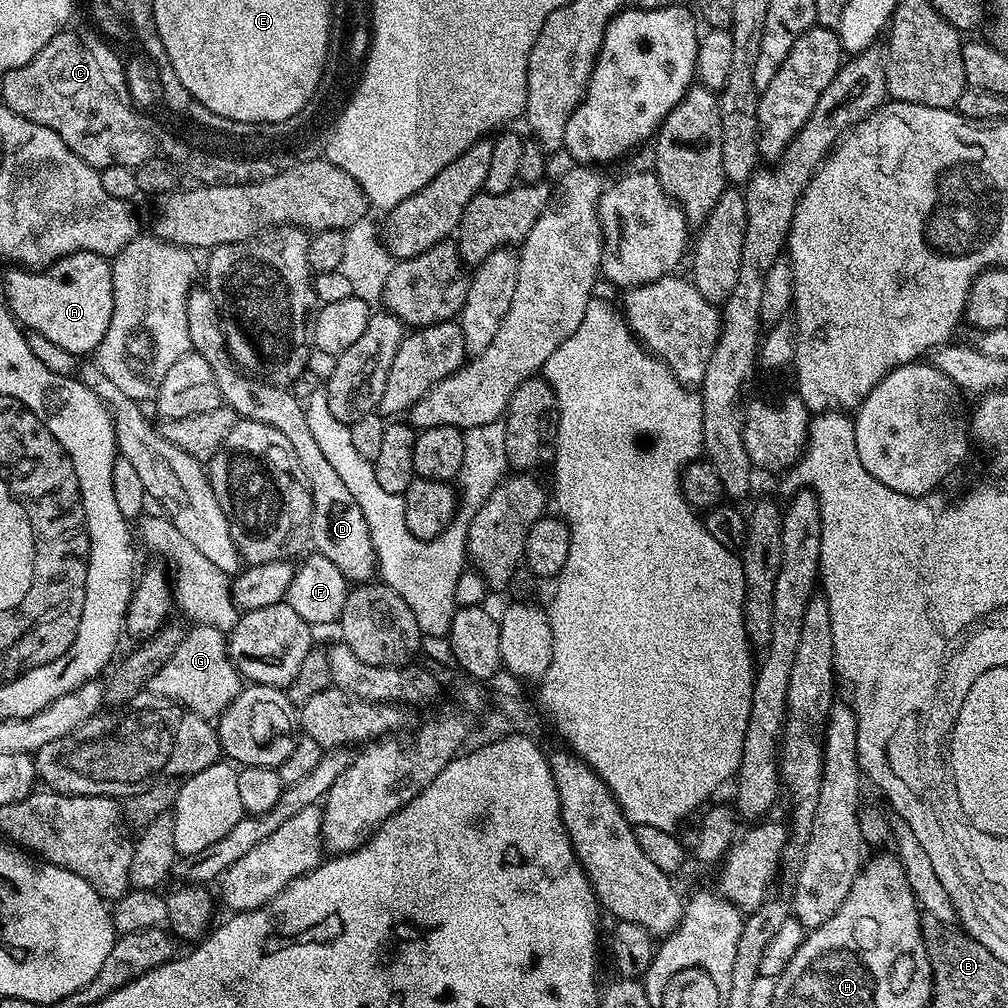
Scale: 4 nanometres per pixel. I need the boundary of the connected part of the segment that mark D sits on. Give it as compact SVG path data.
M196 286L189 291L186 330L190 330L191 351L199 352L202 358L206 358L206 362L210 362L210 370L214 370L221 401L227 407L233 408L237 417L266 422L266 426L282 430L290 446L294 446L294 454L298 454L298 462L312 495L311 547L316 547L313 549L319 555L330 558L330 562L334 562L334 566L338 566L338 570L342 570L342 574L350 582L371 581L378 572L378 550L372 544L370 528L366 526L366 514L362 514L362 506L354 502L354 494L350 494L346 482L338 478L334 466L330 466L322 449L318 447L318 441L312 437L301 398L288 388L267 384L262 379L241 372L232 363L228 347L224 345L222 317L216 311L216 303L207 287Z

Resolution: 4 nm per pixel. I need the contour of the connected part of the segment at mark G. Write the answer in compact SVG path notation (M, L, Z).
M215 624L189 627L184 641L170 654L166 666L150 681L151 695L162 696L205 718L216 718L225 712L230 702L238 698L241 687L242 677L228 656L225 633L219 632Z

